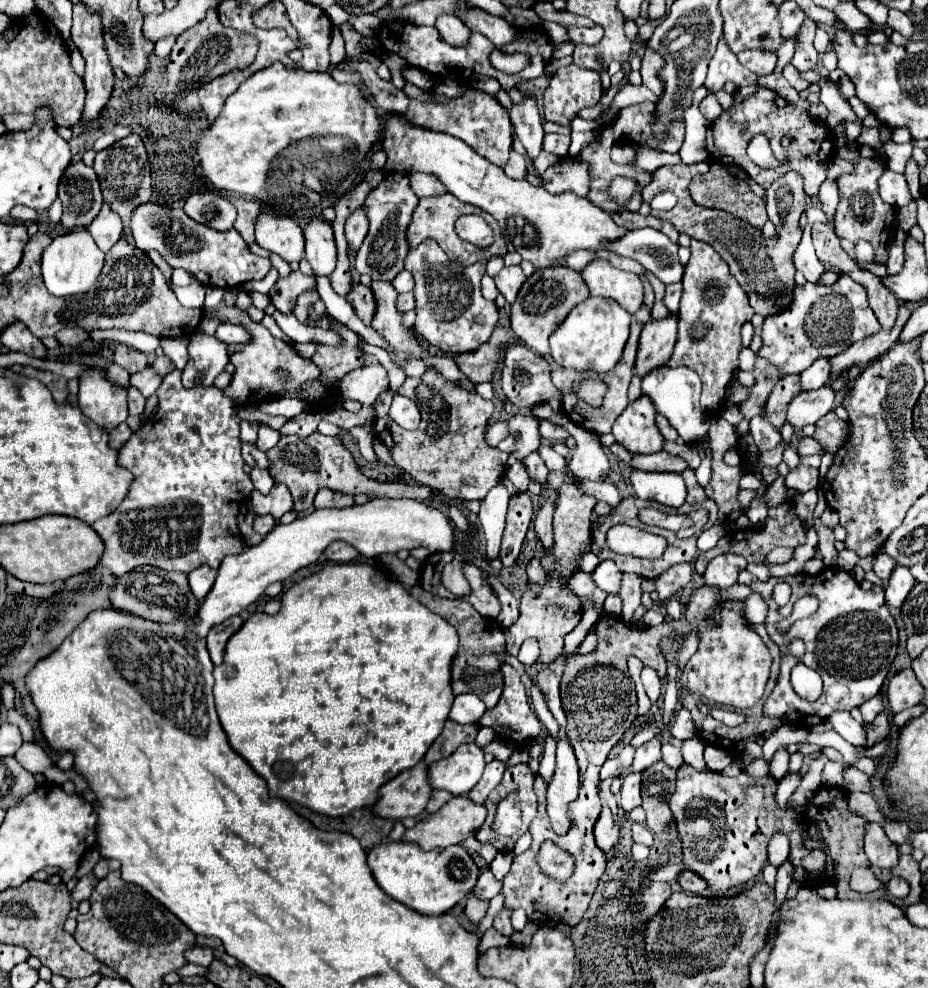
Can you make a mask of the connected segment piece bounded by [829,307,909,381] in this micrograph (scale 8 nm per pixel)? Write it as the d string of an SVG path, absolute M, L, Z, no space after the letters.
M901 307L895 327L885 331L881 329L879 333L875 333L875 337L867 337L867 341L857 341L855 345L851 345L849 349L845 349L843 353L835 355L829 359L831 365L831 381L835 377L839 377L843 371L847 371L853 365L869 365L871 361L879 359L883 353L887 353L887 349L891 349L891 345L897 343L899 333L903 329L903 325L909 319L909 309Z

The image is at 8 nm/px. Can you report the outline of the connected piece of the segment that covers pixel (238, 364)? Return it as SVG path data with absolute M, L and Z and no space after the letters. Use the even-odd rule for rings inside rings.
M221 305L211 313L205 311L203 317L205 319L219 319L223 323L233 323L233 325L243 325L251 333L251 339L247 343L229 345L229 359L235 365L235 373L233 373L233 379L231 379L229 387L223 389L223 395L241 403L241 405L257 405L257 403L261 403L269 397L299 397L303 385L309 383L309 381L315 381L321 375L319 367L311 359L301 357L291 345L273 337L261 323L251 321L251 317L237 307ZM277 369L289 371L291 379L287 383L281 383L279 377L275 375Z

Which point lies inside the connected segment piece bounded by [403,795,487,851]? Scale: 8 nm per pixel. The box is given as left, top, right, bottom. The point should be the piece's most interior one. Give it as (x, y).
(460, 818)

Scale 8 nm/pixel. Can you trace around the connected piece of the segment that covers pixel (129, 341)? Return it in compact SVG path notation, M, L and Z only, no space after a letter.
M117 329L99 330L90 333L90 338L101 342L110 340L127 345L127 347L143 353L153 353L160 346L160 339L143 332L125 331Z

